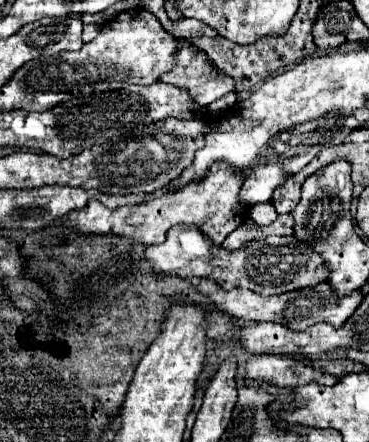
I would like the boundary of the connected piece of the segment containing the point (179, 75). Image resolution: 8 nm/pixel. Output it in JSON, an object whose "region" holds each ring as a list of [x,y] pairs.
{"region":[[[182,44],[172,72],[166,72],[162,82],[186,88],[190,96],[202,106],[208,106],[224,94],[236,90],[234,78],[230,80],[230,76],[212,68],[206,52],[192,44]]]}

